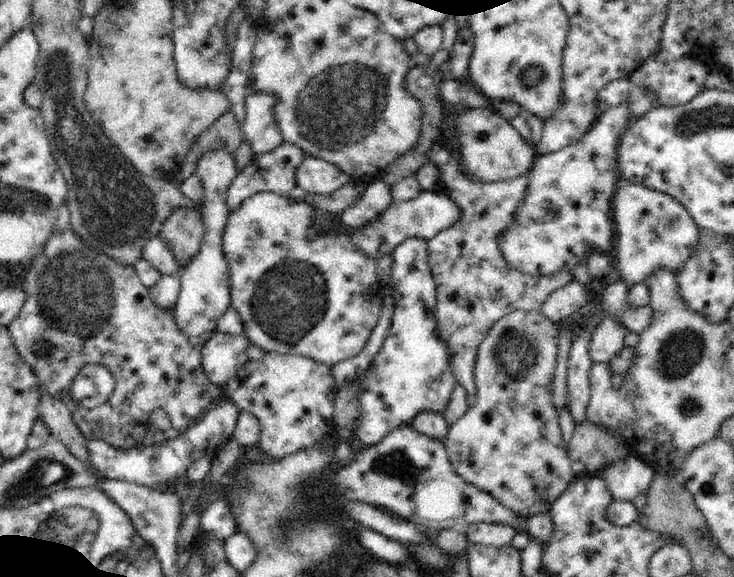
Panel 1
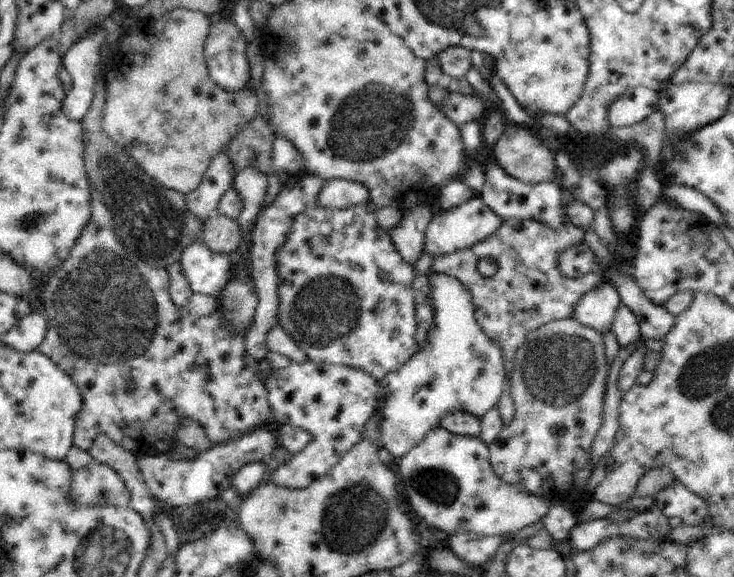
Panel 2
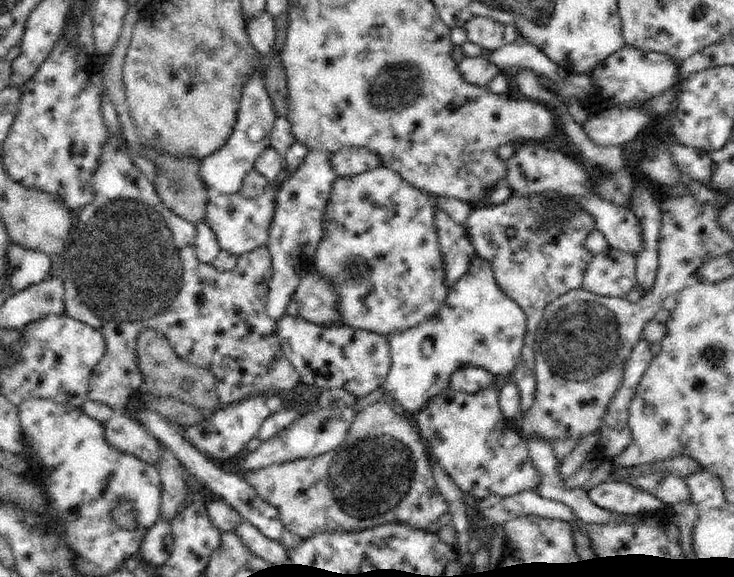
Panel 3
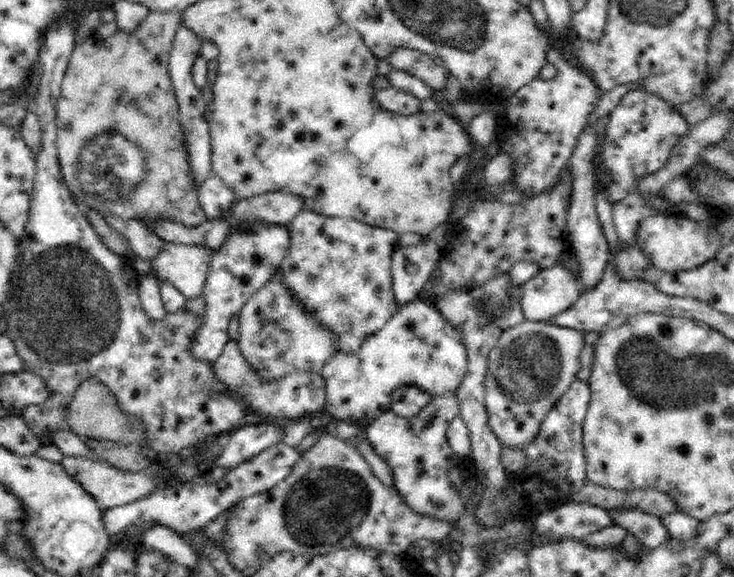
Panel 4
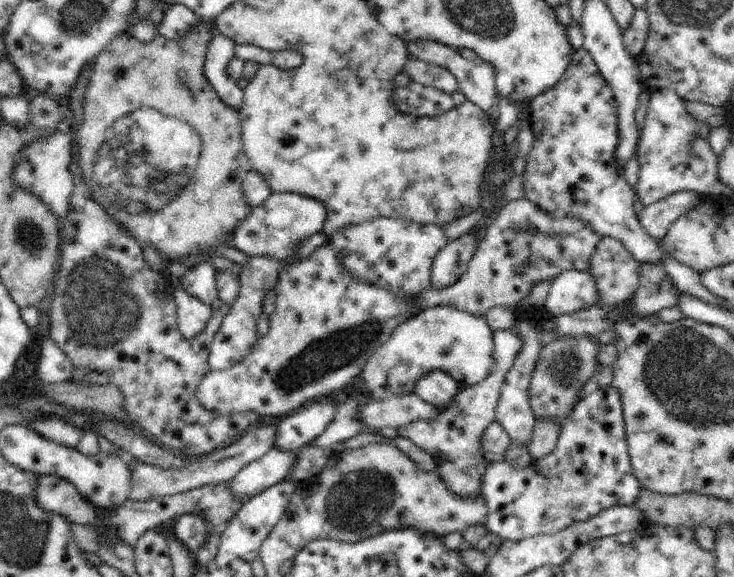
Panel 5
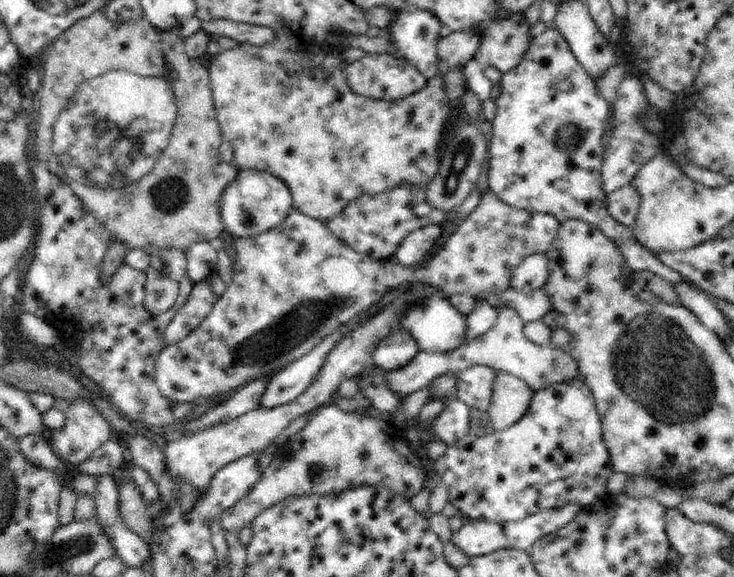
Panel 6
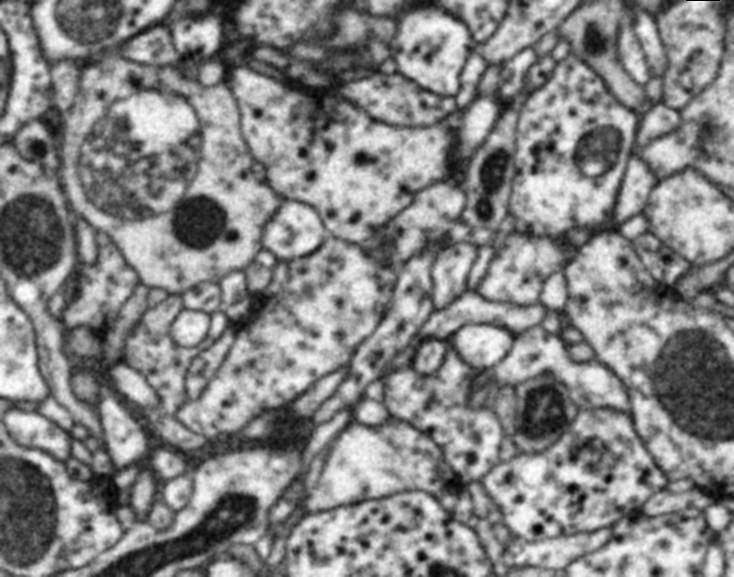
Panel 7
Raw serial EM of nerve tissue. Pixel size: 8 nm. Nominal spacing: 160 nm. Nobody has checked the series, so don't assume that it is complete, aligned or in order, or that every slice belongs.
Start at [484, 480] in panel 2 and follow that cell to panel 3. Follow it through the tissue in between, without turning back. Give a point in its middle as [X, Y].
[477, 449]

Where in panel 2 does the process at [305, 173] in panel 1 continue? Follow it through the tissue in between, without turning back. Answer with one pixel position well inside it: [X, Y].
[339, 194]

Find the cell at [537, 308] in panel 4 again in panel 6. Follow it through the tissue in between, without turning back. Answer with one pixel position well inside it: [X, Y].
[532, 275]

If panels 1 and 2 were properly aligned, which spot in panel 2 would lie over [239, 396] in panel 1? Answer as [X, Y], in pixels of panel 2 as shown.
[277, 414]

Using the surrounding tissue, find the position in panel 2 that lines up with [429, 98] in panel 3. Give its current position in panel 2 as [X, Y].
[401, 132]

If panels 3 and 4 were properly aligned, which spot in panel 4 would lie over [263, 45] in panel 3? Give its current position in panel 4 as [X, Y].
[195, 86]

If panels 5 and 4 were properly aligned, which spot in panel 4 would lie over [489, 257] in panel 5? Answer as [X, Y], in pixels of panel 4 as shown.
[453, 257]

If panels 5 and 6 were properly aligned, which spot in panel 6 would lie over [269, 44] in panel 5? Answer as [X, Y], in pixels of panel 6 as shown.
[243, 18]

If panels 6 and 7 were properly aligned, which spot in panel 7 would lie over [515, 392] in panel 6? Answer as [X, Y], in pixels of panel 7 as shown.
[551, 411]

